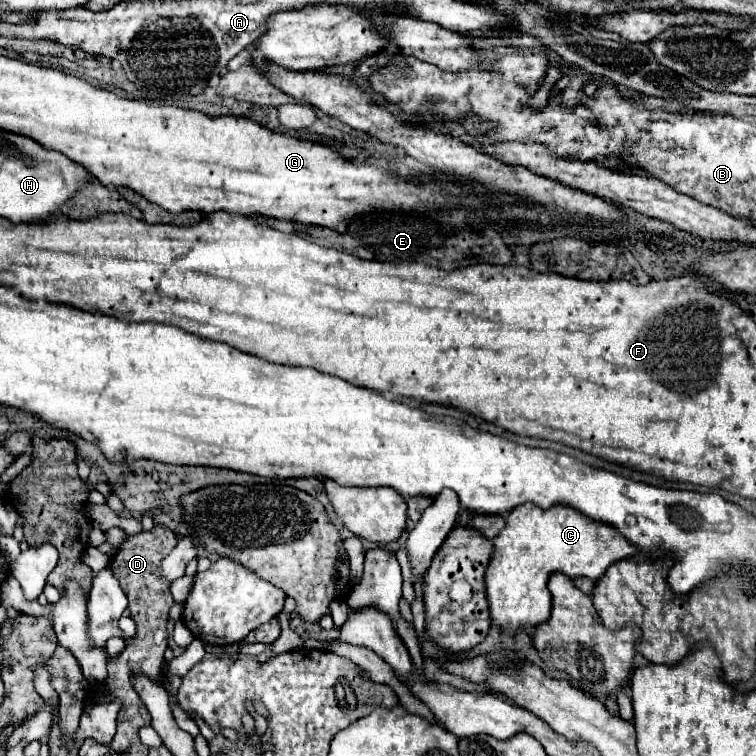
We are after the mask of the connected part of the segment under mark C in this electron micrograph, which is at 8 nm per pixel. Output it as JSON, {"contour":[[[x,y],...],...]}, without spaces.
{"contour":[[[520,504],[514,510],[506,514],[506,526],[504,530],[494,538],[494,552],[490,556],[490,562],[484,572],[484,584],[486,584],[486,598],[488,598],[488,610],[490,620],[500,628],[500,644],[502,654],[510,656],[514,652],[514,638],[528,626],[534,628],[536,624],[544,624],[550,618],[550,590],[548,590],[548,578],[554,572],[562,572],[568,578],[590,578],[598,580],[604,576],[608,566],[612,566],[618,560],[634,556],[638,550],[626,542],[626,538],[616,532],[612,526],[594,522],[574,508],[568,506],[552,506],[548,510],[542,510],[534,504]]]}

